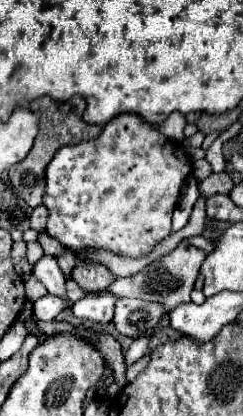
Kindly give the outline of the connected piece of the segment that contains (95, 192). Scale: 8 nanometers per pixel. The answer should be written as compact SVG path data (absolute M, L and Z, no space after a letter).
M135 113L117 115L103 127L99 137L61 147L47 165L47 189L43 197L43 205L49 209L47 233L73 251L107 249L125 257L143 257L171 233L171 215L191 171L193 163L179 143L167 139Z

